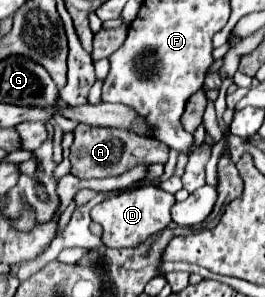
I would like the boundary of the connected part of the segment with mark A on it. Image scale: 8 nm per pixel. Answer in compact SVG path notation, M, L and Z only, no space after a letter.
M78 124L74 130L74 144L70 148L70 174L76 178L106 178L120 176L138 164L164 164L168 160L168 148L150 136L140 136L130 130L118 128L90 128Z

